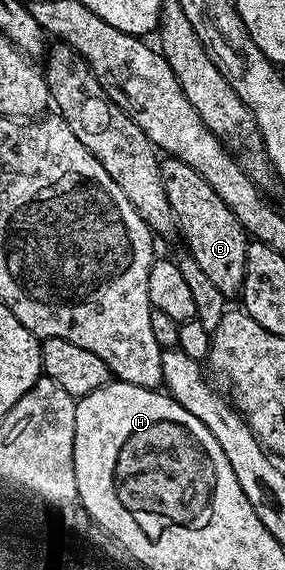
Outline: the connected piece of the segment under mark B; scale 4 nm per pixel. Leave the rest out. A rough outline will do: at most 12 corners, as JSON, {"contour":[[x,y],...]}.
{"contour":[[160,164],[187,254],[241,294],[250,240],[191,165]]}

